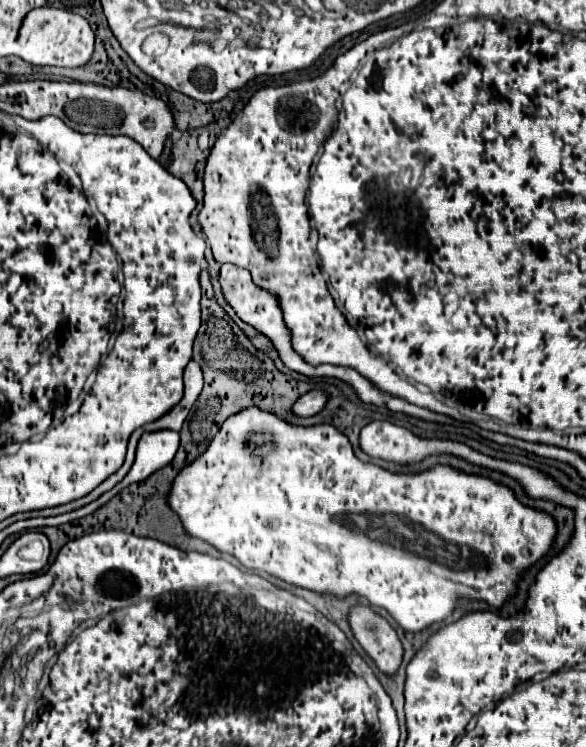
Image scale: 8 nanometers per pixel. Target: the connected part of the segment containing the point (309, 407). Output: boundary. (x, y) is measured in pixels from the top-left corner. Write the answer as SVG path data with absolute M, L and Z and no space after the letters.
M310 390L308 394L304 394L294 404L294 412L298 416L314 416L326 406L326 402L328 402L328 392L326 390Z

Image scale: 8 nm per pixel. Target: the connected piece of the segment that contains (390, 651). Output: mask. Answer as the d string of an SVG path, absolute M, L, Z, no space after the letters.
M354 608L350 614L350 626L360 642L360 646L366 650L366 654L374 660L374 664L388 676L394 676L402 664L402 642L394 628L374 614L370 608Z

